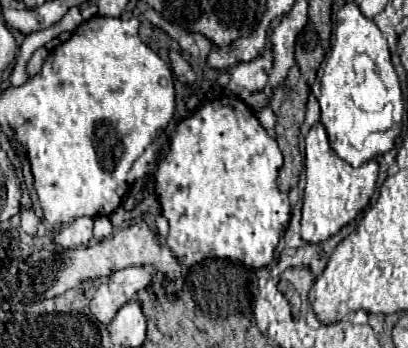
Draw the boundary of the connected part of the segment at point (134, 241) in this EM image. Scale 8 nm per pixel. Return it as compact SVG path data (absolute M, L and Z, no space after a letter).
M137 222L137 224L117 232L113 238L105 238L105 240L97 242L95 246L67 250L65 264L61 266L61 270L57 274L57 284L53 284L53 288L49 288L45 292L45 296L47 298L57 296L57 294L81 284L87 278L107 278L111 272L117 272L127 266L141 266L141 264L153 264L157 268L159 282L167 286L169 296L175 296L181 290L183 274L181 274L181 266L179 266L177 258L173 256L173 252L167 246L161 246L157 242L157 238L155 238L153 230L147 226L147 222Z

